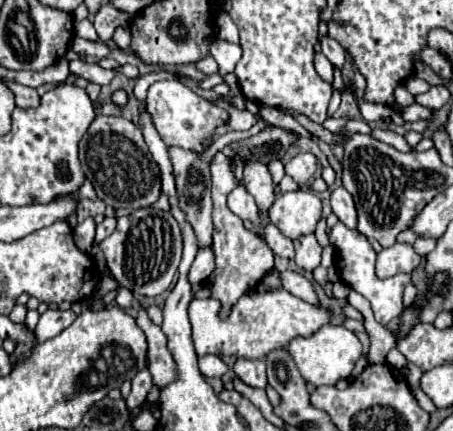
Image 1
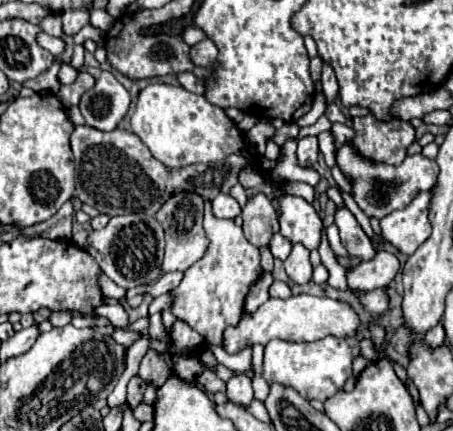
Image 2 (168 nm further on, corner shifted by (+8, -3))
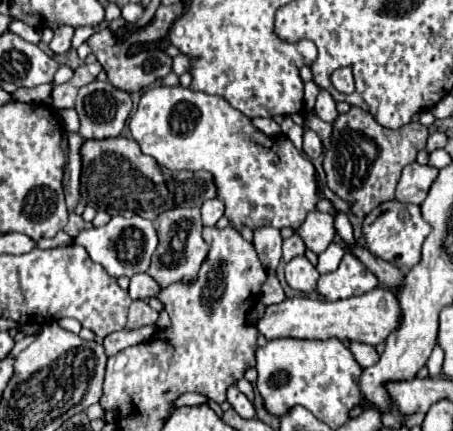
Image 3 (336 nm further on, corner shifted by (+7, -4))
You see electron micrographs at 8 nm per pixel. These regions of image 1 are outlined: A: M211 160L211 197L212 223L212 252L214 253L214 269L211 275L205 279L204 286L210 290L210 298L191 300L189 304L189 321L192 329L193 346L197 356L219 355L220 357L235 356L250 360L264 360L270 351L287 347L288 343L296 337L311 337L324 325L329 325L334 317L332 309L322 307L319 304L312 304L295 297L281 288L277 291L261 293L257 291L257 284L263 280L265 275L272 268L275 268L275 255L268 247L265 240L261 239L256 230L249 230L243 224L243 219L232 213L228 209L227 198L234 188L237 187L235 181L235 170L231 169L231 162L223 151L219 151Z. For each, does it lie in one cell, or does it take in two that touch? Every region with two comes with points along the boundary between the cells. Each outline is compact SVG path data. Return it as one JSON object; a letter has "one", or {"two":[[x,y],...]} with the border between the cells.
{"A":{"two":[[256,290],[244,294],[224,319],[218,315],[220,303],[210,298]]}}

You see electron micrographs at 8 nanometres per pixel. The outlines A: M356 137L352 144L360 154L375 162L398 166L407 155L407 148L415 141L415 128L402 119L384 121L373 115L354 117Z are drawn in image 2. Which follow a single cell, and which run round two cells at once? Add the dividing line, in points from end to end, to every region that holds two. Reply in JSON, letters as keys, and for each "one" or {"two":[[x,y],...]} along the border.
{"A":"one"}

